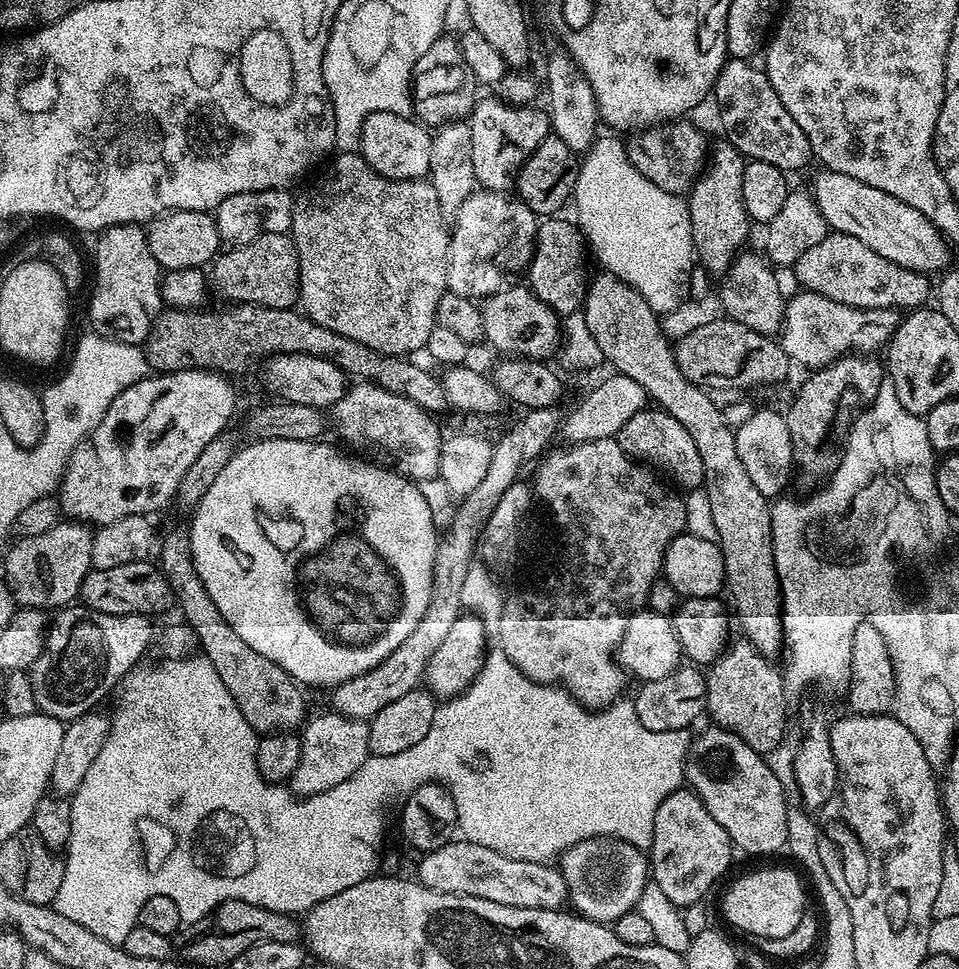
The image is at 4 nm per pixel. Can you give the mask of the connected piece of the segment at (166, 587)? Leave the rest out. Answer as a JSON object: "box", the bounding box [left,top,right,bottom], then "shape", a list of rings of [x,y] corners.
{"box":[79,559,174,617],"shape":[[[143,559],[128,561],[110,569],[92,568],[81,583],[79,599],[83,607],[111,616],[146,617],[151,617],[152,612],[164,612],[168,607],[173,607],[174,597],[170,582],[155,563],[150,563]]]}

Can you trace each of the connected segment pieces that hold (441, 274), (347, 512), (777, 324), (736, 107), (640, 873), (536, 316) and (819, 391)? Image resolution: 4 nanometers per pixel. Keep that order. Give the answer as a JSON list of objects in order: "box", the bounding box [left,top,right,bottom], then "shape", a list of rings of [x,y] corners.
[{"box":[290,151,449,357],"shape":[[[341,151],[331,157],[332,165],[301,194],[292,208],[292,228],[290,235],[296,244],[298,262],[300,263],[300,298],[303,315],[308,316],[315,324],[326,326],[354,342],[362,342],[374,350],[388,356],[407,357],[408,352],[429,347],[428,339],[432,331],[437,331],[436,311],[442,294],[448,291],[448,241],[449,233],[444,232],[446,217],[434,194],[434,186],[427,179],[391,180],[377,172],[356,152]]]},{"box":[190,440,438,686],"shape":[[[257,440],[249,443],[247,445],[249,448],[241,447],[236,455],[230,458],[230,462],[226,462],[226,466],[218,474],[218,478],[214,478],[214,482],[203,489],[205,491],[204,497],[201,498],[200,505],[196,508],[196,517],[192,520],[192,528],[190,527],[192,561],[195,562],[198,574],[206,586],[210,598],[214,598],[214,606],[218,606],[224,621],[232,627],[234,634],[238,634],[238,638],[242,638],[242,642],[246,642],[246,646],[258,650],[258,654],[262,654],[262,658],[270,658],[270,662],[282,666],[282,670],[286,670],[286,674],[290,674],[292,679],[301,686],[307,686],[307,684],[335,686],[354,678],[358,674],[366,674],[366,670],[374,670],[374,666],[378,666],[378,662],[390,658],[390,654],[394,654],[394,650],[398,650],[398,646],[402,646],[402,642],[406,642],[406,638],[410,638],[414,626],[418,626],[418,622],[422,622],[422,614],[426,614],[426,606],[432,597],[432,571],[434,570],[434,554],[438,543],[438,528],[436,532],[435,526],[432,525],[432,508],[428,505],[427,498],[416,489],[419,487],[413,481],[409,480],[407,476],[401,476],[395,470],[381,466],[379,463],[376,465],[367,464],[364,460],[351,460],[346,453],[339,452],[338,449],[331,448],[330,445],[324,443],[320,440]]]},{"box":[720,251,786,336],"shape":[[[741,251],[721,277],[720,304],[724,310],[723,315],[756,333],[774,336],[783,327],[786,295],[765,257],[748,251]]]},{"box":[712,59,813,172],"shape":[[[727,59],[720,68],[712,91],[718,104],[725,141],[732,144],[745,159],[770,162],[785,172],[802,169],[813,159],[805,131],[783,106],[761,67],[732,59]]]},{"box":[558,836,650,926],"shape":[[[591,836],[589,840],[570,846],[558,857],[558,871],[568,884],[571,907],[587,920],[609,926],[637,907],[650,880],[650,865],[645,853],[612,836]]]},{"box":[480,286,562,360],"shape":[[[509,286],[487,297],[480,313],[484,323],[484,340],[512,358],[544,360],[557,350],[562,340],[562,320],[553,308],[546,306],[532,291],[531,287]]]},{"box":[784,354,885,468],"shape":[[[849,354],[807,373],[808,377],[801,382],[800,389],[784,416],[786,426],[790,430],[792,459],[799,467],[800,464],[804,468],[819,466],[820,447],[836,420],[835,412],[840,404],[840,396],[846,395],[847,392],[860,392],[864,384],[878,386],[885,380],[883,365],[879,365],[874,359],[876,358],[866,354]]]}]

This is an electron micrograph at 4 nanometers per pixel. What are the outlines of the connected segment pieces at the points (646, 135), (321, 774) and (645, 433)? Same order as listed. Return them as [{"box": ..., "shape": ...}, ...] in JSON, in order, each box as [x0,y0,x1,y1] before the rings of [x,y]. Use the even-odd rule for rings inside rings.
[{"box":[626,118,710,194],"shape":[[[673,118],[659,124],[645,126],[627,137],[626,147],[630,162],[654,186],[667,192],[684,194],[696,183],[704,171],[704,165],[710,155],[710,143],[688,121],[688,118]]]},{"box":[290,710,370,798],"shape":[[[325,710],[321,716],[316,716],[311,720],[312,717],[303,725],[302,731],[299,733],[301,758],[298,761],[298,768],[294,770],[290,779],[291,791],[300,798],[322,794],[326,790],[338,786],[338,782],[350,778],[350,774],[354,770],[358,770],[358,766],[362,766],[362,762],[366,762],[370,755],[368,751],[368,724],[365,721],[351,720],[350,717],[342,716],[331,710]]]},{"box":[618,410,704,490],"shape":[[[645,410],[634,414],[630,422],[622,426],[618,437],[622,450],[633,460],[659,470],[669,481],[677,480],[684,490],[699,489],[704,482],[704,471],[702,458],[698,455],[698,446],[694,446],[694,438],[686,434],[686,426],[682,426],[678,418],[663,410],[655,411]]]}]

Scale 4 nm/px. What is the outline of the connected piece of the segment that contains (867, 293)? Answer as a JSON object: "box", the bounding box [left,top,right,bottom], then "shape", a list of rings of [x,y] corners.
{"box":[794,231,929,310],"shape":[[[829,231],[816,246],[802,253],[794,265],[801,289],[817,292],[831,300],[855,308],[895,308],[915,310],[927,305],[929,277],[922,272],[898,266],[850,234]]]}

